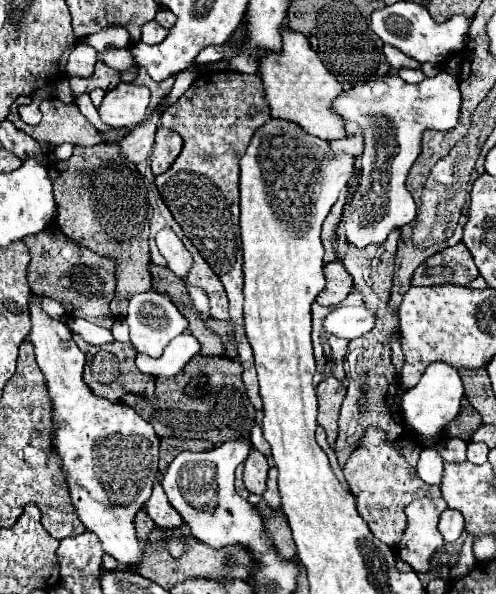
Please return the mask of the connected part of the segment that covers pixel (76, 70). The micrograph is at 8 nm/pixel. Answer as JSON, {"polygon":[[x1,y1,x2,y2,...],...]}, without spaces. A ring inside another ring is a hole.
{"polygon":[[76,45,68,57,66,73,68,77,90,77,96,65,96,51,90,51,88,45]]}

